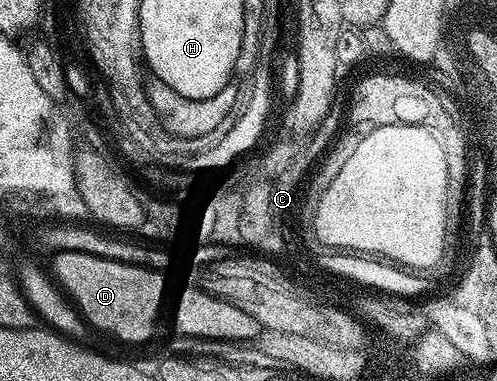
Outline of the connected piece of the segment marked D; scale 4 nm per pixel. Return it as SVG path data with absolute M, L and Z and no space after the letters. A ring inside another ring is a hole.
M57 253L51 259L59 288L71 298L84 321L89 326L97 325L113 333L120 341L148 343L160 335L156 333L163 331L168 317L172 320L171 332L176 335L248 343L248 340L251 342L262 333L262 327L254 315L242 311L242 307L234 307L234 303L203 293L201 289L184 287L181 293L172 297L168 290L168 277L163 272L142 265L107 261L85 253ZM171 297L172 306L168 309Z

